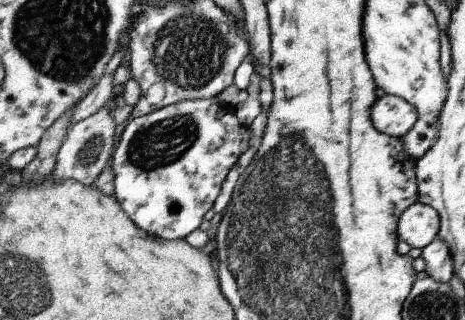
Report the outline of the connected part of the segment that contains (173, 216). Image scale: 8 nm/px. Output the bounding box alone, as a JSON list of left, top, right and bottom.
[109,98,249,240]

